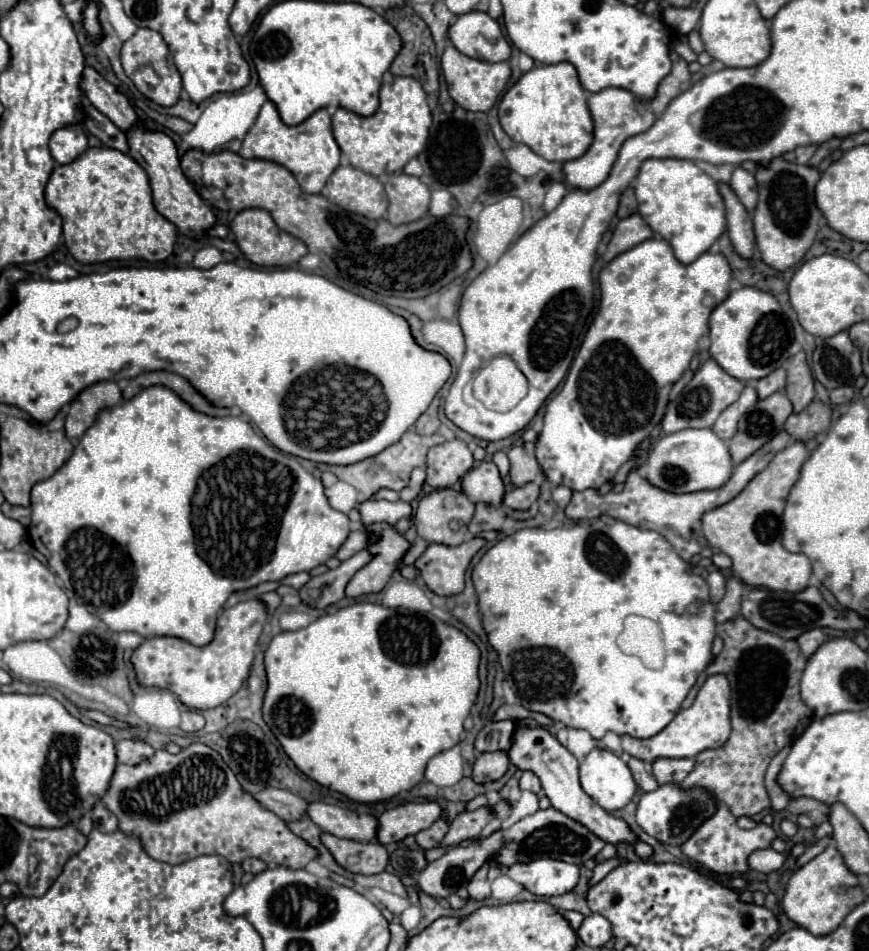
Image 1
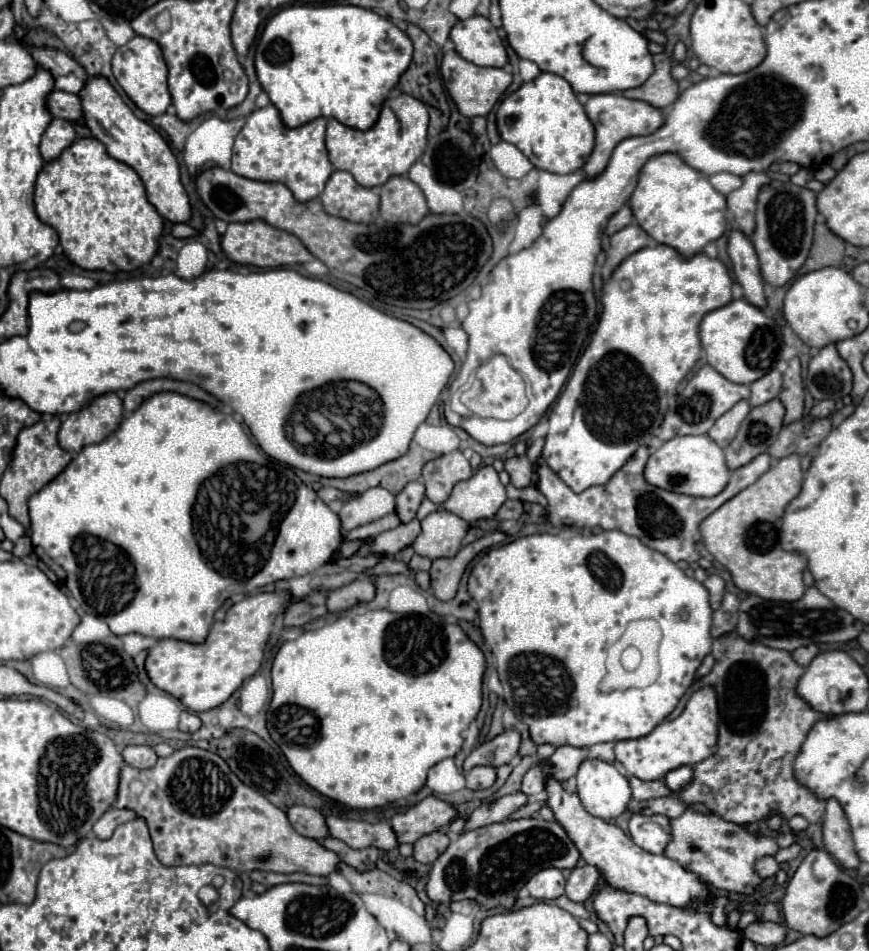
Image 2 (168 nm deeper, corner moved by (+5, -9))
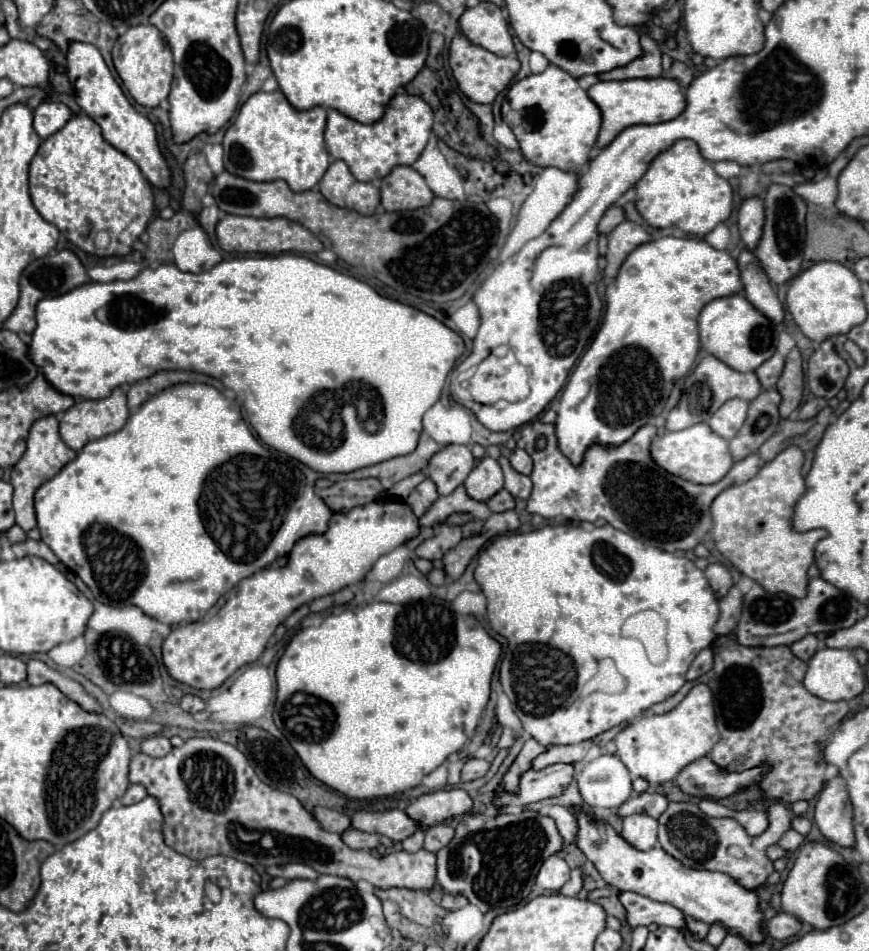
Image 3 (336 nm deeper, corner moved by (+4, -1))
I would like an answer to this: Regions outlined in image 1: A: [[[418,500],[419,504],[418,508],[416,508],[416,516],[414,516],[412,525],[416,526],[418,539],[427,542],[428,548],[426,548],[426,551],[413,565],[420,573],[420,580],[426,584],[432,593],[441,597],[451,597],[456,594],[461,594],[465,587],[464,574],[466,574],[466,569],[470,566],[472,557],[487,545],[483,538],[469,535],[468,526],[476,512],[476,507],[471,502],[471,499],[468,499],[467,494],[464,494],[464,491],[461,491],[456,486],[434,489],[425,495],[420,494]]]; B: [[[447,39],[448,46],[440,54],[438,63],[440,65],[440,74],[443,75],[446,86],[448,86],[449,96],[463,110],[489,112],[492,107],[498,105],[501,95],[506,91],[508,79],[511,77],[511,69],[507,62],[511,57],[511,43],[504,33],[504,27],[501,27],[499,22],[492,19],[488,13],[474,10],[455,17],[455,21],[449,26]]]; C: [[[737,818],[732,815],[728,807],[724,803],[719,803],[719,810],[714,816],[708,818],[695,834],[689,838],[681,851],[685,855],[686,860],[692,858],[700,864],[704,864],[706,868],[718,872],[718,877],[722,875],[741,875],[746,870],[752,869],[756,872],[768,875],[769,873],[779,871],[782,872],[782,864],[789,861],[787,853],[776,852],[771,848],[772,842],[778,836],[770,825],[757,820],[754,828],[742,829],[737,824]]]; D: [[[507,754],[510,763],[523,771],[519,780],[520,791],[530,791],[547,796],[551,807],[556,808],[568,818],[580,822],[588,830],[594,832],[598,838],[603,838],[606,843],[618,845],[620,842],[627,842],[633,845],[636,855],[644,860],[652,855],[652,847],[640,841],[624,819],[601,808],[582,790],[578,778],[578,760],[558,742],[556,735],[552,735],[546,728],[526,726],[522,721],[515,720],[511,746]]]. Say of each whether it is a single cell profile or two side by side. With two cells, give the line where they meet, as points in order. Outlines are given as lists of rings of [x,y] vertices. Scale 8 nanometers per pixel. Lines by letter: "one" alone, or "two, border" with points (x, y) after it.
A: two, border (470, 537), (457, 545), (434, 542), (428, 544)
B: two, border (448, 44), (450, 43), (465, 55), (483, 61), (506, 61)
C: two, border (770, 847), (754, 850), (746, 858), (748, 867)
D: two, border (523, 771), (531, 771), (536, 776), (542, 793)

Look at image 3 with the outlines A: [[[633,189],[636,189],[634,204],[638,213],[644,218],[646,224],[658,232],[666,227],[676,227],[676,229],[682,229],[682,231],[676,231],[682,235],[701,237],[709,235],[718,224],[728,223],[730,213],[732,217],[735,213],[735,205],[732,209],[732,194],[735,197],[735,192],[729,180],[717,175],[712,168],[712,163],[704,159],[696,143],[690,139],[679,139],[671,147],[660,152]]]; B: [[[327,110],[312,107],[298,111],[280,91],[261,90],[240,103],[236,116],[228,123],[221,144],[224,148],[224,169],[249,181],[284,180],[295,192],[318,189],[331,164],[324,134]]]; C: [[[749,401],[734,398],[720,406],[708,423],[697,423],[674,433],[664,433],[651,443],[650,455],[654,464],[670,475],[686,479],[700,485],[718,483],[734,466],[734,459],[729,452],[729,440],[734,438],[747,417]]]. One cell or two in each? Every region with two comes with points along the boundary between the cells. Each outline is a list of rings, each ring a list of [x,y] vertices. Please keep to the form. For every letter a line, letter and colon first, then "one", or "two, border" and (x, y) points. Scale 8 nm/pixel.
A: one
B: one
C: two, border (705, 424), (717, 433), (728, 440)

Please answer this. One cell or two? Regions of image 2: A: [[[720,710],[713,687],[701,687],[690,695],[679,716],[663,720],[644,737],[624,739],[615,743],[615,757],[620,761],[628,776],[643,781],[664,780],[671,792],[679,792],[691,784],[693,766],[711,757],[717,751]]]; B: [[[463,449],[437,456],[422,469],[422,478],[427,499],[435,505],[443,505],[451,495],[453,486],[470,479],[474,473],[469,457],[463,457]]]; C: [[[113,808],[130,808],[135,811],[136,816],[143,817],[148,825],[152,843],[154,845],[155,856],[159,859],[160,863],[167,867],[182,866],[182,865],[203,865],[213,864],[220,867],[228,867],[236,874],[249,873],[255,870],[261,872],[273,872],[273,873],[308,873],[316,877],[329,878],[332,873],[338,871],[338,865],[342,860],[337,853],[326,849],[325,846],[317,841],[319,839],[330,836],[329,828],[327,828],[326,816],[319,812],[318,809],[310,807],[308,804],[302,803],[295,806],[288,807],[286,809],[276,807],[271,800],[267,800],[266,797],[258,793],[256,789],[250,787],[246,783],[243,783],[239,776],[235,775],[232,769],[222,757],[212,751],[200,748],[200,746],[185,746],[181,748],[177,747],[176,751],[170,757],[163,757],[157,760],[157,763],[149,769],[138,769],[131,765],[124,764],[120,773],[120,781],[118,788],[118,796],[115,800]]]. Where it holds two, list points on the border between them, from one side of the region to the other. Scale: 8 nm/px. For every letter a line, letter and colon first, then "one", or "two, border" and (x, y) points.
A: two, border (692, 766), (686, 764), (678, 766), (671, 770), (664, 779)
B: one
C: two, border (285, 809), (290, 824), (301, 834), (316, 840)

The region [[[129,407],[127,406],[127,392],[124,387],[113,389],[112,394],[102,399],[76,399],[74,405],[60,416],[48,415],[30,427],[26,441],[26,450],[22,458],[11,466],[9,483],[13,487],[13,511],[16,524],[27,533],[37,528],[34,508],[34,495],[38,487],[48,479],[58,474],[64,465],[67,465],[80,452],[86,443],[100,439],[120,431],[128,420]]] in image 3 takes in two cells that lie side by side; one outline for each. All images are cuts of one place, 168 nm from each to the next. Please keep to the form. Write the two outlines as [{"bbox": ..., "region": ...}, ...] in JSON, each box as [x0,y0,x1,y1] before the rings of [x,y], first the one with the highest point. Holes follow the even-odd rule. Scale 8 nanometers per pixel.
[{"bbox":[59,387,128,452],"region":[[[124,387],[113,389],[112,394],[102,399],[76,399],[74,405],[59,416],[59,434],[64,443],[80,452],[86,443],[120,431],[128,420],[127,392]]]},{"bbox":[9,415,77,533],"region":[[[48,415],[30,427],[26,441],[26,450],[22,458],[11,466],[9,483],[13,487],[13,511],[15,512],[16,524],[27,533],[37,528],[37,520],[34,508],[34,495],[38,487],[42,486],[48,479],[58,474],[64,465],[67,465],[77,455],[77,452],[68,447],[59,434],[59,416]]]}]

